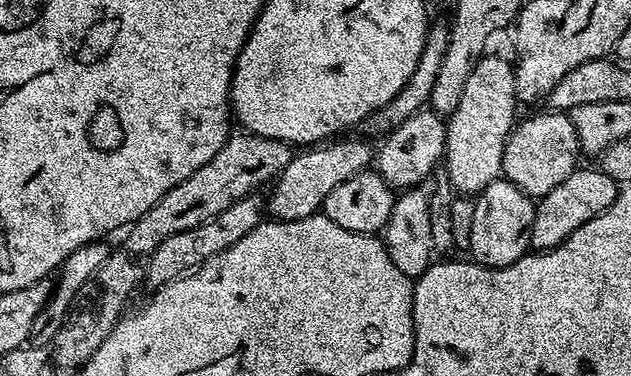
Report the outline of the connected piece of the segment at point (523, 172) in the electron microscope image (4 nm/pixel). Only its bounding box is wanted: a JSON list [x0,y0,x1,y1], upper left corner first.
[502,110,581,198]

